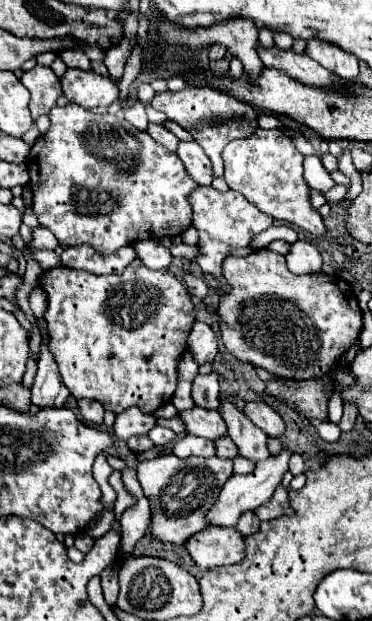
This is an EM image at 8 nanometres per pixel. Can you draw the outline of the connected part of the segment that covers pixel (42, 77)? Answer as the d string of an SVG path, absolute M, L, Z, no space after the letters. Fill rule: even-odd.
M37 64L35 68L23 72L21 82L31 92L29 110L33 118L49 114L49 110L55 106L57 98L61 96L61 84L59 78L53 74L53 70Z

